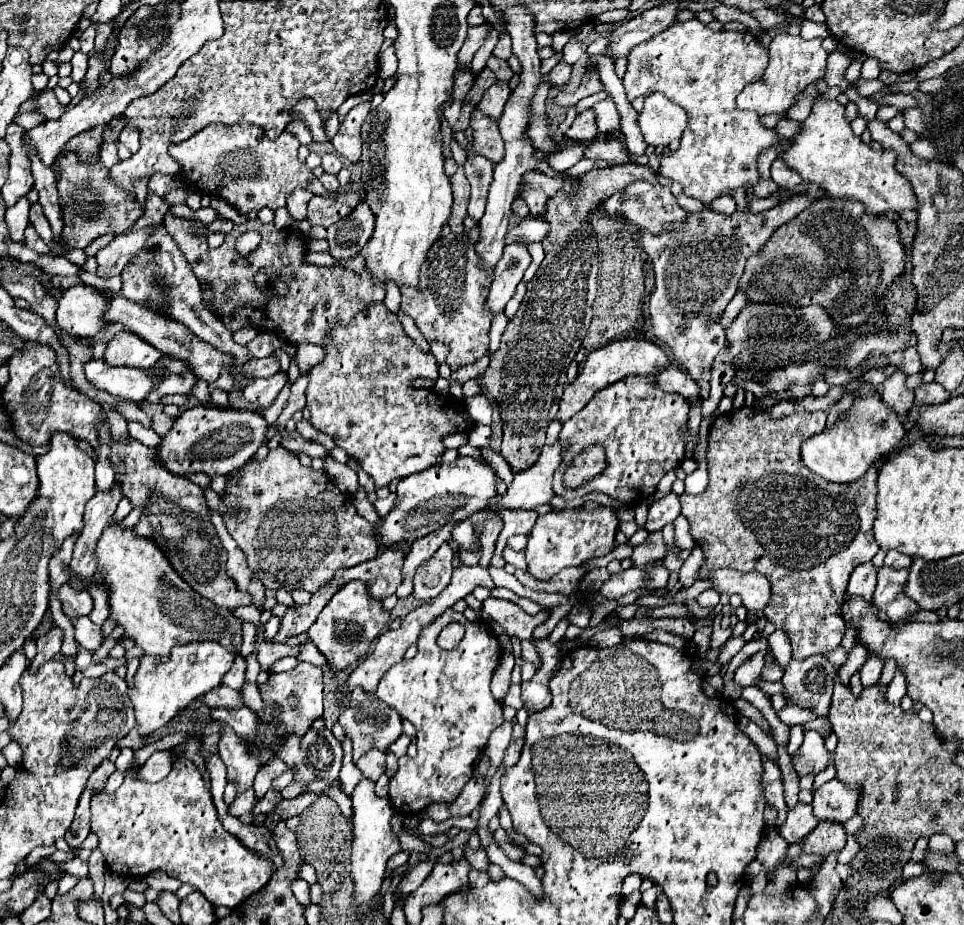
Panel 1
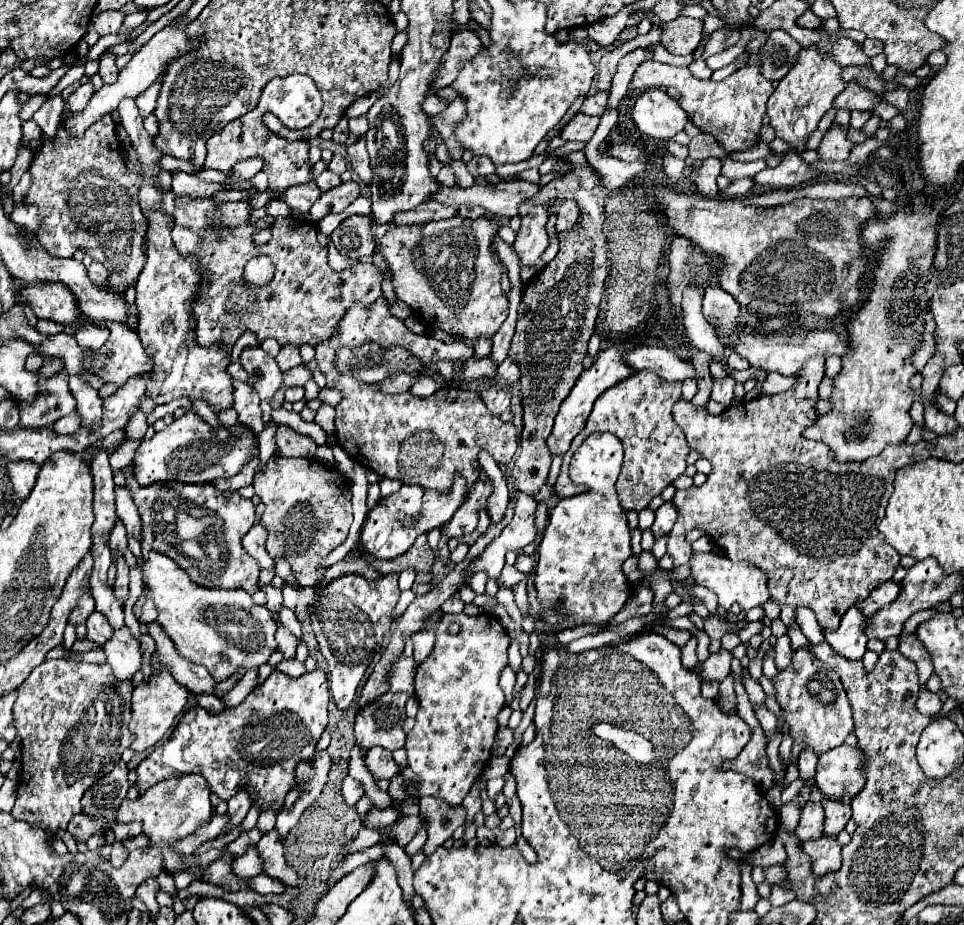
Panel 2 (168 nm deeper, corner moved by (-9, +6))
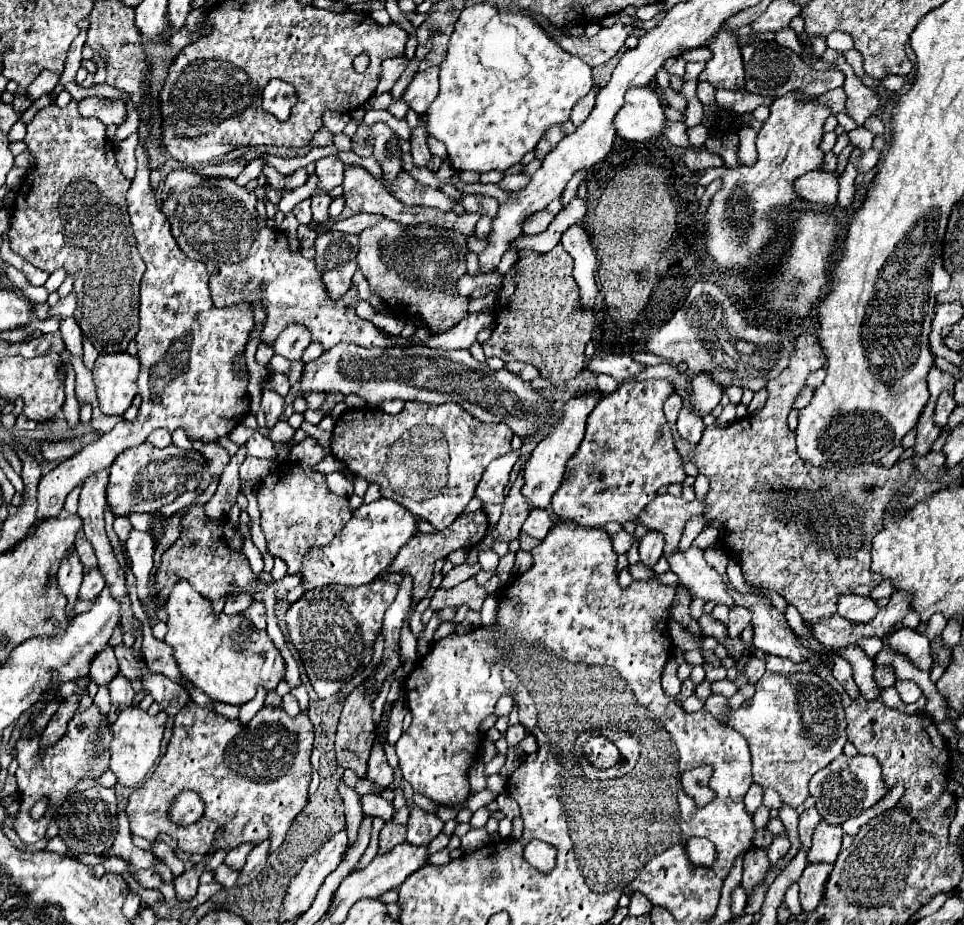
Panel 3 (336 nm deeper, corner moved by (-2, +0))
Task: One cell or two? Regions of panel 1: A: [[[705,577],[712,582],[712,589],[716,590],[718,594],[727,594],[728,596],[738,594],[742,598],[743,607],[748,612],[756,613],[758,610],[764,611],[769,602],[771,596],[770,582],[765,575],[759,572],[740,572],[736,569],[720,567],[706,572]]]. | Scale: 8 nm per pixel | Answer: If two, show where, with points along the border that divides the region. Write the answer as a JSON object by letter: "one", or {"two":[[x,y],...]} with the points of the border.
{"A":"one"}

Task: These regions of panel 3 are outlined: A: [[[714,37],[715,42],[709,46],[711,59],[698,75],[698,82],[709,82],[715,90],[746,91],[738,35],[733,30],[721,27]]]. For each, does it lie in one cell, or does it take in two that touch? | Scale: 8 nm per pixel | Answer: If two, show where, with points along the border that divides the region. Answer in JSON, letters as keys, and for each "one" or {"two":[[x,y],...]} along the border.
{"A":"one"}

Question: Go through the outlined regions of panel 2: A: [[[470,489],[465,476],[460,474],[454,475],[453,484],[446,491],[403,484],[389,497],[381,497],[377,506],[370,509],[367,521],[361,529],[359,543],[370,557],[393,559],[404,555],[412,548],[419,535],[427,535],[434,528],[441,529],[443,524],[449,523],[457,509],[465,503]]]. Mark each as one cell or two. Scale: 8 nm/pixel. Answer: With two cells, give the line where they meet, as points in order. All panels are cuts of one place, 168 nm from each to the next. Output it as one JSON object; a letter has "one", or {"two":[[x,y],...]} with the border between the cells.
{"A":"one"}

